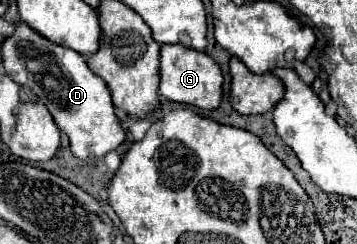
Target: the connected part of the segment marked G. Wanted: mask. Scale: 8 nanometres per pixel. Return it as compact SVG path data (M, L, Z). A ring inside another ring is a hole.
M161 45L161 65L159 65L159 93L167 101L187 103L201 109L215 109L221 101L223 75L219 65L203 51L193 51L181 45Z

